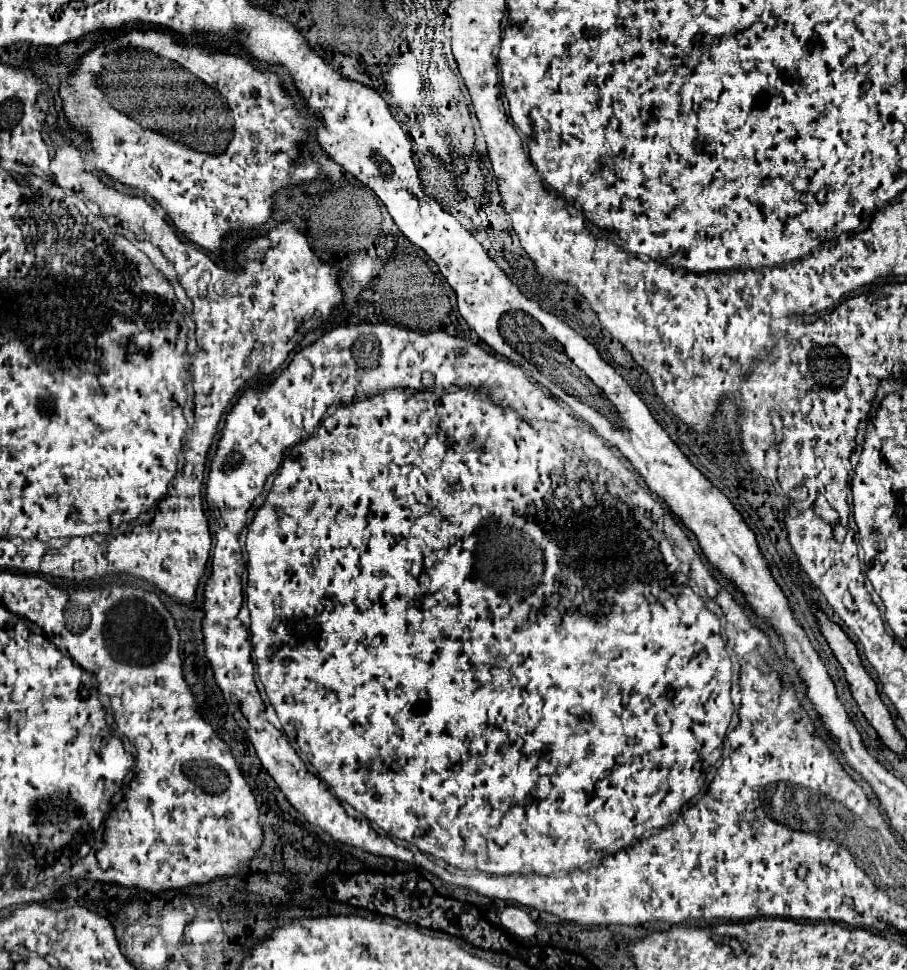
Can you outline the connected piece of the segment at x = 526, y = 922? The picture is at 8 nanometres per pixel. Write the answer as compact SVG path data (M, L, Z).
M507 906L503 910L503 926L509 932L513 932L515 936L521 936L521 938L527 938L527 936L535 934L535 922L519 906Z

